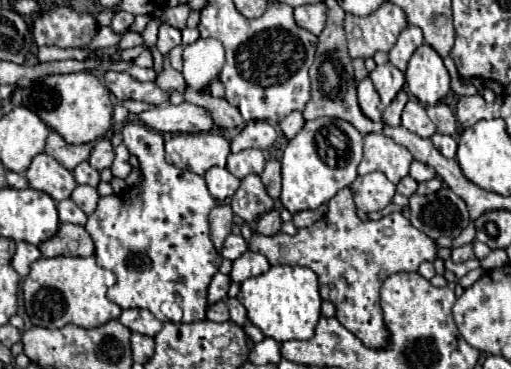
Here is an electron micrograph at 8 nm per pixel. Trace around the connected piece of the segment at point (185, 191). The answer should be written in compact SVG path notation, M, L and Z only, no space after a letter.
M129 123L123 127L121 137L129 153L139 159L143 181L137 187L125 191L123 195L101 197L95 213L89 215L89 221L85 225L85 229L95 241L97 263L113 271L117 277L115 285L107 291L107 297L121 309L147 309L161 321L165 321L165 315L159 309L161 303L175 301L183 309L183 323L201 321L205 319L207 311L207 287L221 265L221 257L209 237L209 211L217 205L217 201L211 197L201 175L189 169L179 169L165 161L161 133L141 123Z

